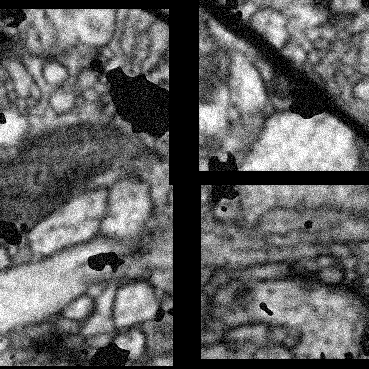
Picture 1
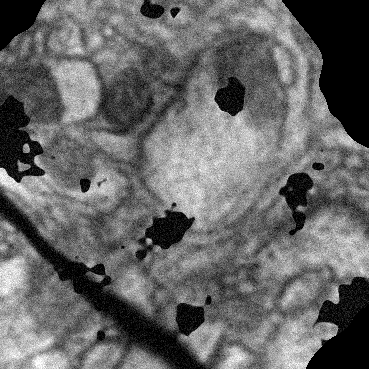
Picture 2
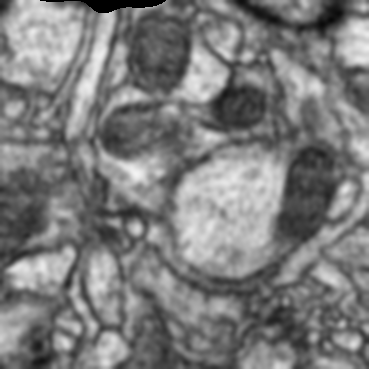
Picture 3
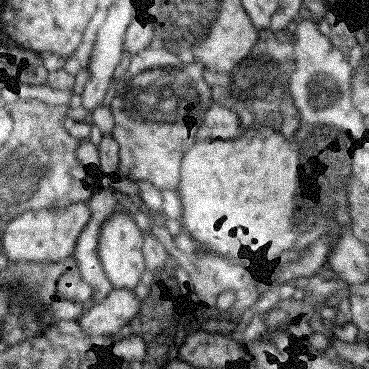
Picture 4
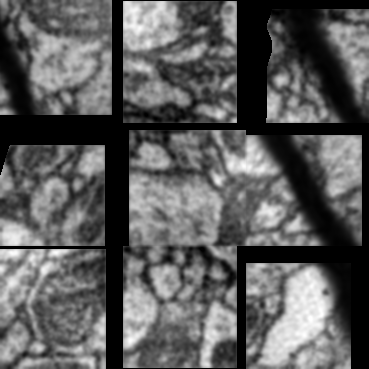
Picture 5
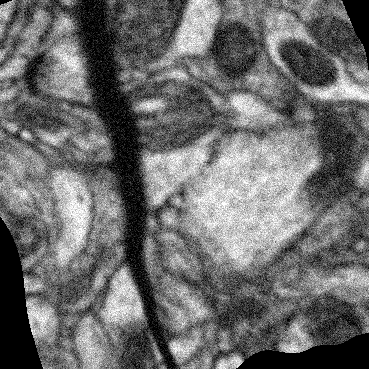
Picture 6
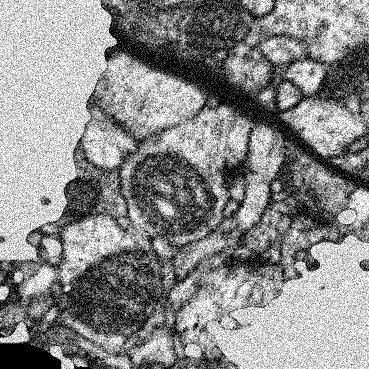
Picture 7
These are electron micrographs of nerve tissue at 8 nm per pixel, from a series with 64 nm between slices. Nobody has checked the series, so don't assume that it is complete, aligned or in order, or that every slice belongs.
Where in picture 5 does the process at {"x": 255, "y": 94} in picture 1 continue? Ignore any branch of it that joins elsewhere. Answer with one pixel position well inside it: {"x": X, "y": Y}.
{"x": 152, "y": 157}

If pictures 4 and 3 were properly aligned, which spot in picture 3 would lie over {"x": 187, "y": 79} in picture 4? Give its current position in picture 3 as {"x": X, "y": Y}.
{"x": 167, "y": 114}

